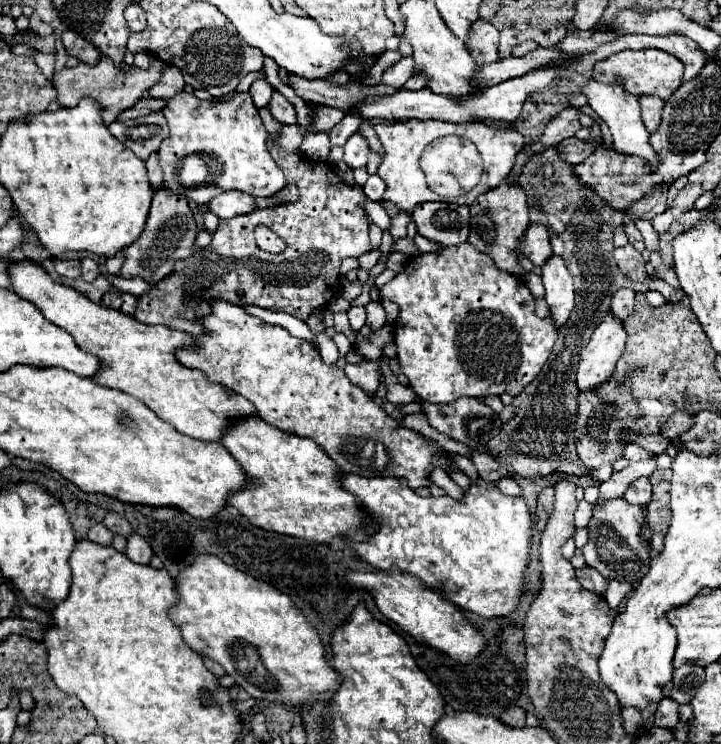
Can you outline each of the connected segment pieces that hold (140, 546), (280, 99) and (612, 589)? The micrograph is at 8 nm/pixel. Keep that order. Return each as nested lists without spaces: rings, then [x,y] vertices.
[[[135,532],[127,538],[127,552],[125,554],[127,554],[129,560],[133,560],[137,564],[149,564],[151,556],[153,556],[151,546],[139,534],[135,534]]]
[[[277,90],[273,94],[269,110],[275,116],[275,120],[279,120],[281,124],[295,124],[295,108],[293,108],[293,104]]]
[[[609,580],[609,588],[607,588],[607,594],[605,594],[605,600],[607,604],[619,614],[619,604],[621,600],[631,592],[631,588],[627,588],[625,584],[617,582],[617,580]]]

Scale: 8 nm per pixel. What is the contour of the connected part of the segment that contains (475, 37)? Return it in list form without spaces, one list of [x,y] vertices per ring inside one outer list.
[[[477,20],[471,28],[469,40],[467,40],[467,50],[475,58],[479,66],[499,62],[499,32],[493,24],[487,20]]]

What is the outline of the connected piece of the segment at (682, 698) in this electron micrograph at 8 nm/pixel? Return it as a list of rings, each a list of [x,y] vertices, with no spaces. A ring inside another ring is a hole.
[[[685,664],[673,672],[673,690],[669,698],[677,704],[689,704],[693,696],[699,690],[699,684],[703,682],[705,668],[695,664]]]

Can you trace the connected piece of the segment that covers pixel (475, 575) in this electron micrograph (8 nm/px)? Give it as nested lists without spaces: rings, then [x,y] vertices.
[[[345,474],[341,480],[343,488],[355,494],[367,506],[369,514],[373,514],[371,518],[379,522],[377,534],[373,534],[367,542],[347,544],[349,548],[357,550],[359,556],[373,568],[389,570],[391,566],[397,566],[421,578],[423,582],[427,582],[427,586],[443,586],[443,592],[447,598],[451,598],[451,602],[483,618],[501,618],[517,610],[519,600],[527,588],[525,570],[531,560],[529,546],[533,526],[531,512],[523,498],[505,496],[495,484],[485,480],[471,484],[471,492],[465,494],[463,502],[457,502],[451,496],[421,498],[407,486],[407,481],[403,478],[363,478]]]

